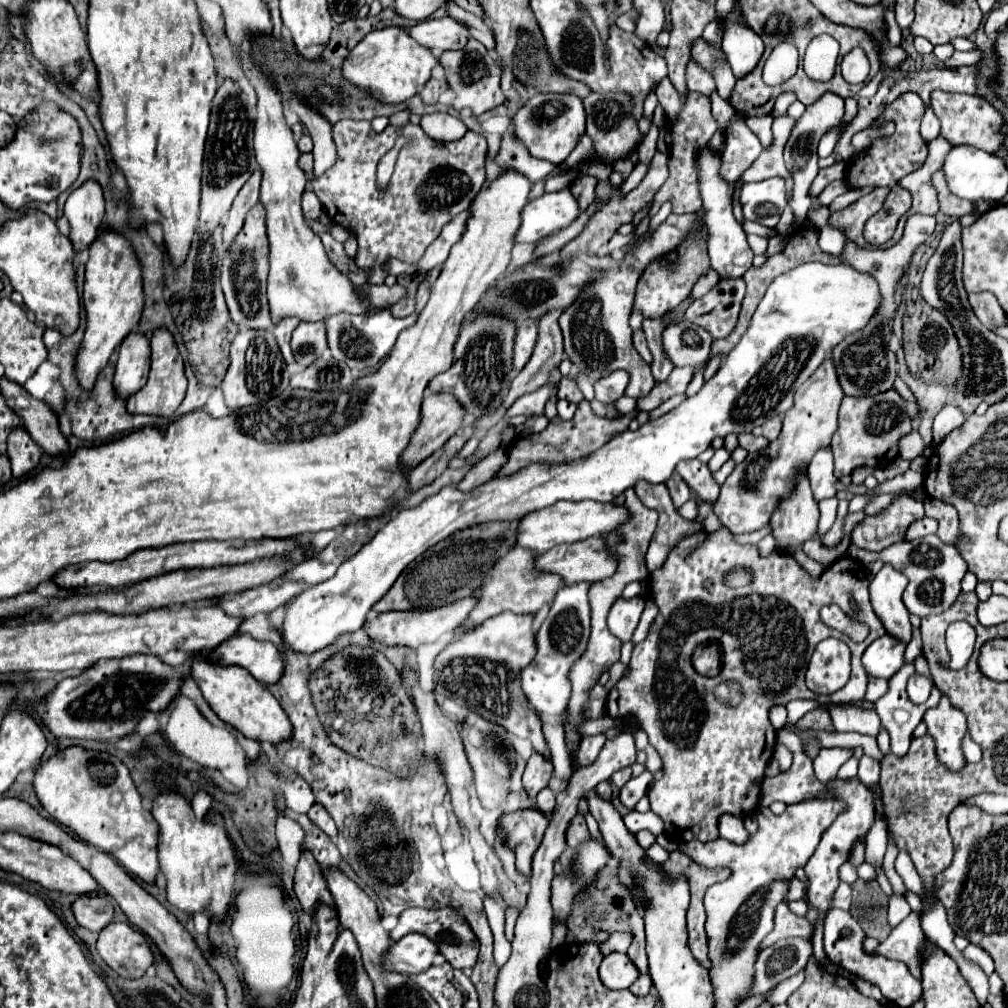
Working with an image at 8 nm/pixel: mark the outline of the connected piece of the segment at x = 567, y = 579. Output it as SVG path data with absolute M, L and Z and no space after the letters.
M590 537L586 541L576 541L574 545L558 545L558 549L550 549L534 559L534 567L544 573L556 573L562 577L564 585L574 585L580 581L600 581L610 577L614 573L614 557L610 557L610 551L606 545L602 545L600 537Z

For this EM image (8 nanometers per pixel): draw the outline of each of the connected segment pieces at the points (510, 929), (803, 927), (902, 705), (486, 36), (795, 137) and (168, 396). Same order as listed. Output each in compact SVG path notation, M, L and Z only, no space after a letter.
M508 909L508 911L505 912L505 936L509 941L512 941L514 939L514 927L519 914L520 910L513 912Z
M782 901L776 909L776 927L774 931L764 939L762 943L762 949L766 949L768 945L774 945L778 941L778 937L808 937L812 933L812 927L810 923L804 919L804 917L798 917L794 915L790 909L788 909L788 903Z
M904 665L890 681L888 691L876 701L876 713L882 719L882 727L888 731L892 741L892 753L898 757L904 757L908 753L912 731L922 721L922 715L926 709L934 707L940 701L942 695L934 686L930 699L922 705L910 703L906 695L906 681L914 673L914 665Z
M446 1L446 9L448 9L448 17L456 19L470 31L470 37L478 39L486 49L494 49L494 35L490 33L490 27L480 17L464 11L454 1Z
M828 92L824 94L824 97L820 97L814 105L806 107L804 115L796 121L790 137L788 137L788 143L784 147L784 161L786 161L786 167L788 171L792 173L792 199L790 199L790 207L794 209L794 215L800 217L802 221L806 219L806 211L810 207L810 197L808 197L808 189L818 173L818 153L816 153L816 147L818 147L818 141L820 137L830 131L834 125L840 123L844 115L844 99L838 97L838 95L832 95Z
M164 327L154 329L152 333L152 361L150 361L150 377L148 383L134 395L128 397L128 413L136 415L158 415L158 417L172 417L178 405L182 403L186 395L186 373L184 373L184 361L178 351L178 345L172 337L172 333Z

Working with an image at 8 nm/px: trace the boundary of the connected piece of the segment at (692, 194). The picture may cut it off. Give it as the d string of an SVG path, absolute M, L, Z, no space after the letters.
M668 77L662 79L660 85L658 85L658 101L664 107L666 117L670 119L672 147L670 147L670 161L668 161L670 177L660 187L660 191L654 195L652 205L662 205L662 203L670 201L672 203L672 213L694 213L694 211L702 209L702 199L700 199L700 193L698 193L696 165L694 165L696 149L702 149L712 139L712 135L718 131L718 125L716 125L712 113L710 113L708 97L690 91L688 97L686 97L686 105L682 105L682 97L678 97L678 93L670 85Z

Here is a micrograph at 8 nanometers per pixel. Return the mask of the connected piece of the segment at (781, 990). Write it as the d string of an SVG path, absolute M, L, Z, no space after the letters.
M802 969L800 973L796 973L794 977L782 981L782 983L772 991L772 995L768 997L768 1001L774 1003L774 1005L778 1005L778 1003L786 1003L786 999L788 999L788 997L790 997L802 983L804 983L804 969Z

